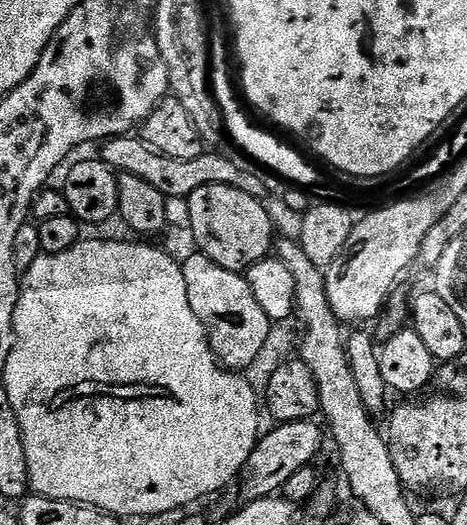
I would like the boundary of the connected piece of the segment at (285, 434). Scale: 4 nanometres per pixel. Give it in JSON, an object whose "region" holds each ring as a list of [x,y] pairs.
{"region":[[[313,419],[277,423],[269,432],[266,430],[258,438],[251,457],[245,462],[243,478],[240,480],[242,500],[259,501],[268,495],[284,492],[286,481],[295,473],[299,473],[299,469],[314,462],[313,458],[321,451],[322,424],[318,423]]]}

